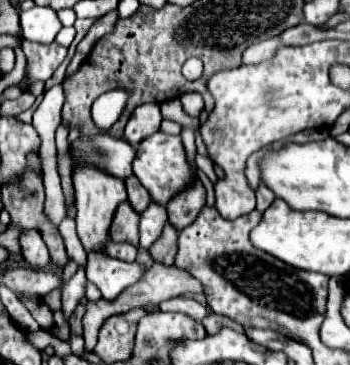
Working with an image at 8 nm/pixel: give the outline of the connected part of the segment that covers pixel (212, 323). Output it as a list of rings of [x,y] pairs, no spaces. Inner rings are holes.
[[[210,313],[208,315],[208,319],[204,319],[204,329],[206,329],[206,333],[208,335],[214,335],[216,331],[220,331],[220,327],[232,327],[234,331],[240,331],[240,333],[244,333],[244,329],[238,325],[238,323],[234,323],[232,319],[228,319],[228,317],[220,317],[220,315],[214,315],[214,313]]]

